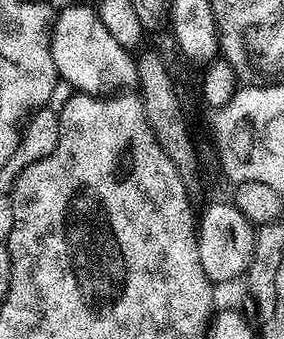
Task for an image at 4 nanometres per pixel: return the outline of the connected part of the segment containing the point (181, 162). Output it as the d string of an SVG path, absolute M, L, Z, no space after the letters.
M143 51L135 56L135 61L138 94L142 101L144 116L158 145L162 145L162 153L166 153L166 157L174 161L174 169L178 169L178 177L182 177L182 185L186 185L188 198L193 204L203 204L205 202L204 179L200 176L200 155L196 152L196 143L192 140L192 131L188 128L188 121L184 117L184 109L180 105L176 85L172 81L167 65L164 64L163 57L156 51Z

